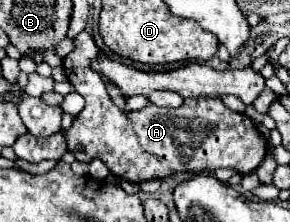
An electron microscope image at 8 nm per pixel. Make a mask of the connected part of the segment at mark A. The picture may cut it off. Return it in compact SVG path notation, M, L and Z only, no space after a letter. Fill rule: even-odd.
M81 31L75 37L75 49L63 59L67 79L85 99L83 111L75 117L71 129L65 131L67 147L77 161L89 163L101 157L113 175L131 183L143 183L155 177L165 179L175 173L215 171L219 167L233 167L245 175L259 167L267 153L267 143L245 113L231 111L219 99L191 101L177 109L147 105L135 113L123 113L109 99L99 73L91 73L89 63L97 53L99 49L93 37Z

